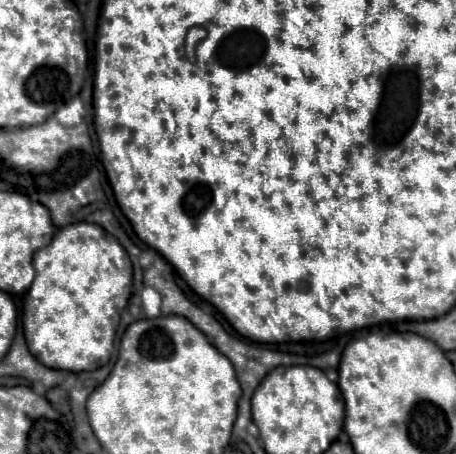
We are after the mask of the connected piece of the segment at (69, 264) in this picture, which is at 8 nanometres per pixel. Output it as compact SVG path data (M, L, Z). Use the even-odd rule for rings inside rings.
M71 224L61 228L49 246L33 256L35 280L27 292L23 308L23 332L29 352L45 366L69 372L97 370L105 366L113 352L113 338L123 308L131 296L131 260L121 244L97 224Z

